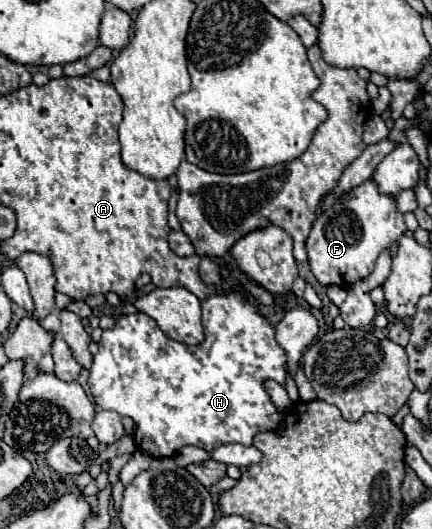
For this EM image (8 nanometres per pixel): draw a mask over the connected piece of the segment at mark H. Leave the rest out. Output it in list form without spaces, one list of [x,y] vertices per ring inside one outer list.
[[[231,288],[227,292],[217,292],[217,294],[211,294],[207,296],[203,302],[201,302],[201,308],[203,308],[203,328],[205,328],[205,340],[197,346],[187,346],[187,344],[179,344],[171,338],[167,338],[159,326],[147,316],[147,314],[141,314],[141,312],[135,312],[135,314],[129,314],[129,316],[123,316],[115,322],[113,328],[107,328],[103,330],[103,336],[99,340],[99,352],[93,356],[93,366],[91,366],[91,374],[89,374],[89,390],[97,402],[97,406],[101,410],[115,410],[121,418],[129,416],[133,422],[135,422],[135,444],[139,450],[143,450],[145,454],[149,454],[151,458],[171,458],[175,456],[183,446],[197,446],[197,448],[203,448],[203,450],[213,450],[215,446],[221,446],[221,444],[231,444],[231,442],[237,442],[237,444],[243,444],[243,446],[251,446],[253,444],[253,436],[259,434],[259,432],[275,432],[281,428],[283,424],[283,412],[281,410],[275,410],[275,404],[271,402],[271,396],[267,394],[263,382],[265,380],[275,380],[279,382],[281,386],[285,386],[287,382],[287,352],[279,346],[279,342],[275,340],[275,326],[257,310],[257,306],[247,298],[243,296],[239,290]]]

